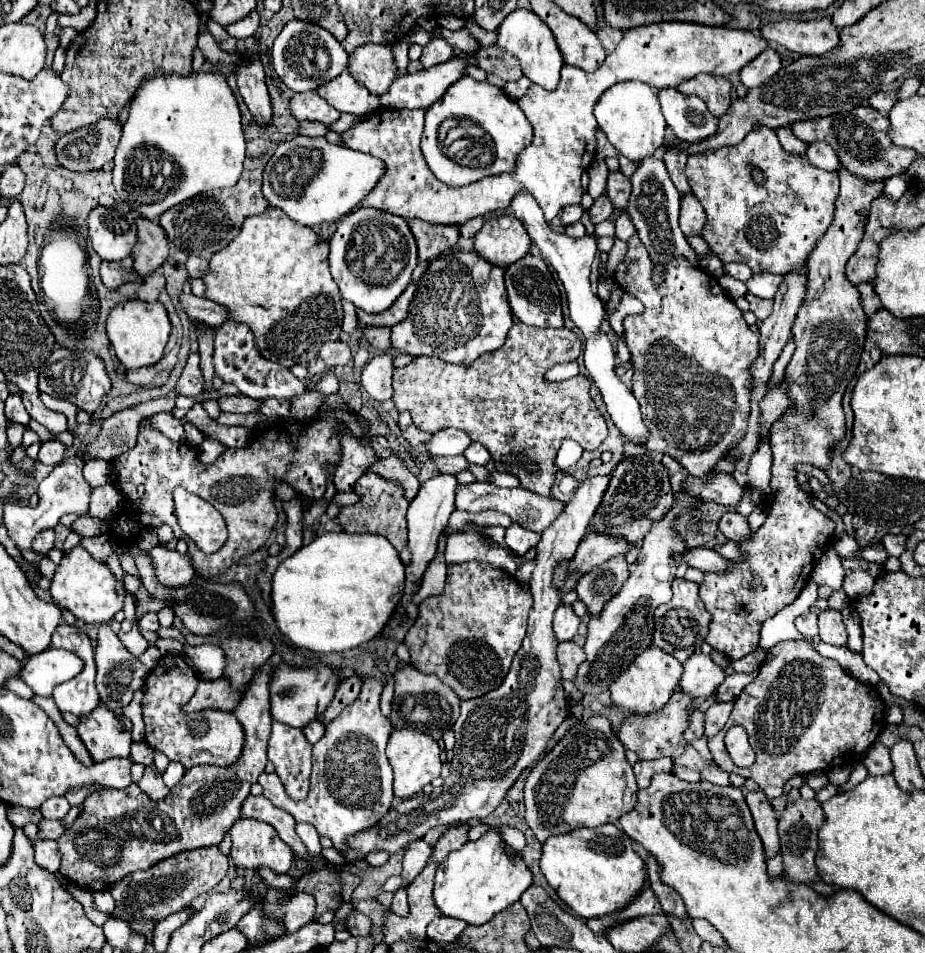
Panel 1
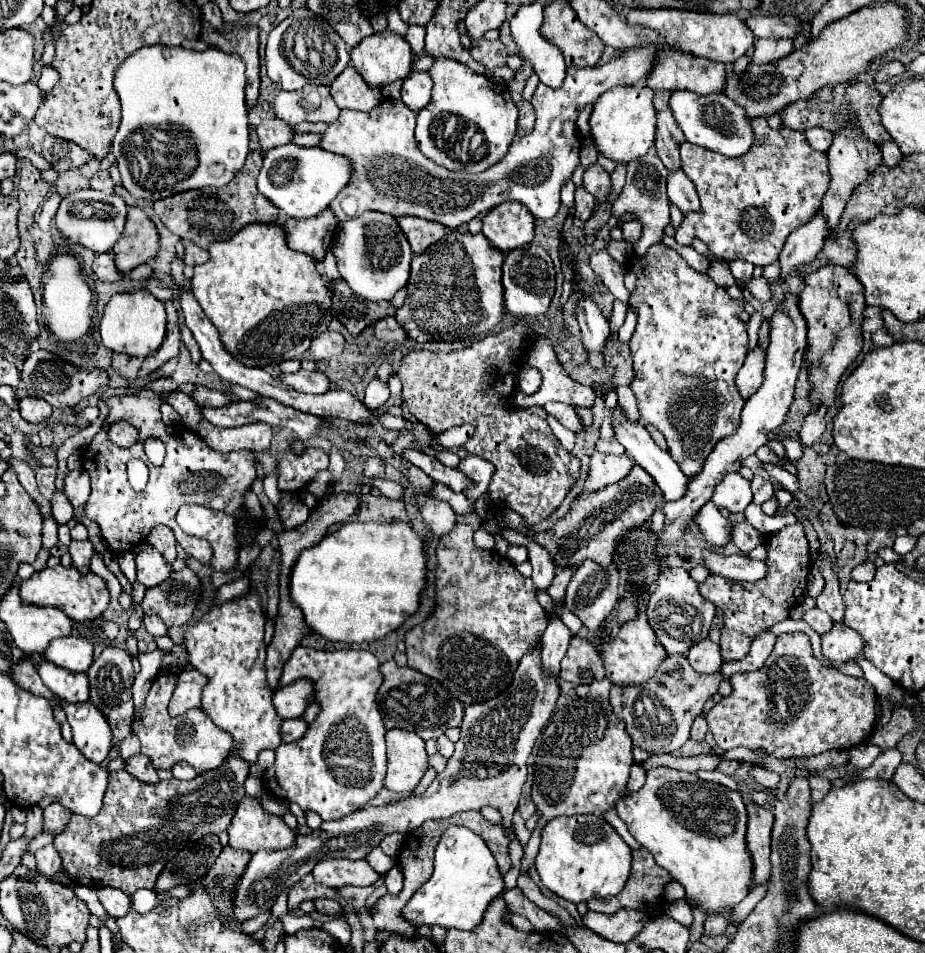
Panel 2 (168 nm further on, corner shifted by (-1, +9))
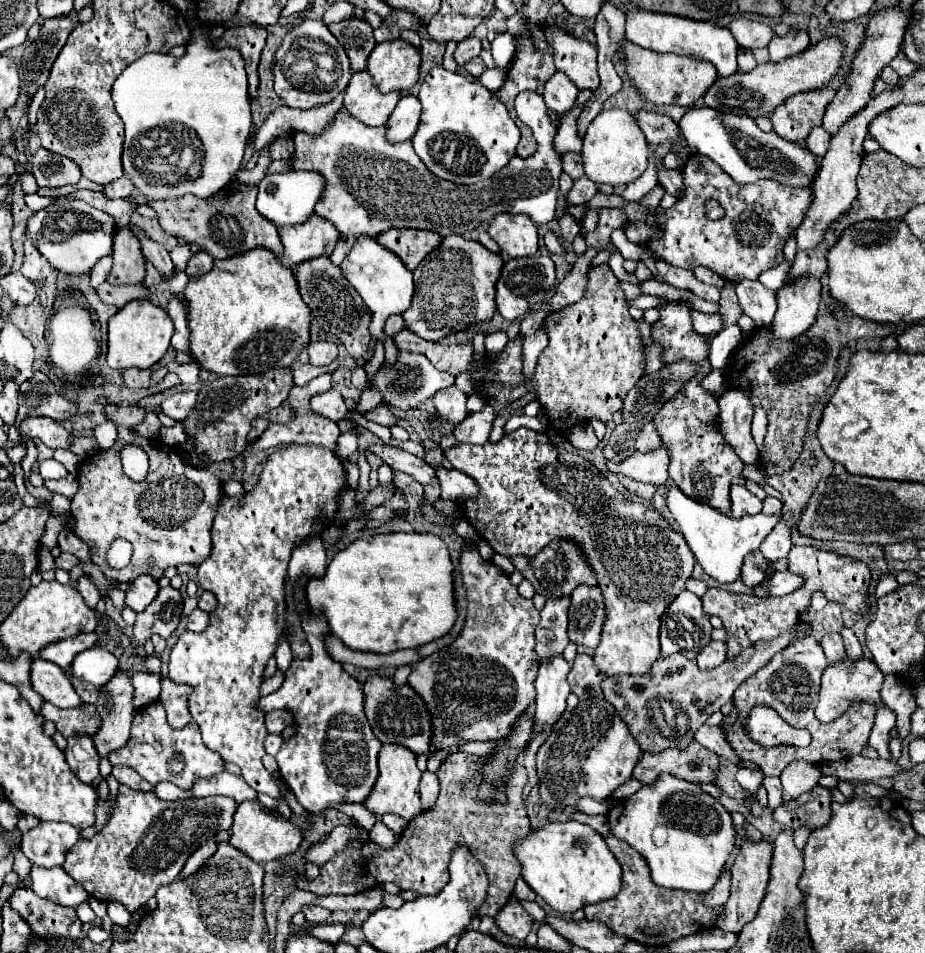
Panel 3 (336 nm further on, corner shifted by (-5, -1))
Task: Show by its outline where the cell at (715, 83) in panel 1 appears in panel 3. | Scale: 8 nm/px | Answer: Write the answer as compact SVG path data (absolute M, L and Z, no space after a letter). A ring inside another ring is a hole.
M624 42L624 50L618 52L624 56L626 70L636 84L636 90L650 100L652 104L678 104L678 106L692 106L706 88L718 78L716 68L706 60L694 60L688 56L676 56L676 54L654 54L652 50L642 50L640 46L634 46L632 42Z

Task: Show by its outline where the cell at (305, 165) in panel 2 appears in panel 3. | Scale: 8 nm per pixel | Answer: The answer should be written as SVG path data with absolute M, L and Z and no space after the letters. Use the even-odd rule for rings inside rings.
M288 170L282 174L268 174L258 184L258 198L256 198L256 210L260 216L270 220L274 226L286 226L286 224L298 224L306 222L306 218L312 216L314 204L318 202L322 194L322 176L320 174L308 174L308 172L296 172Z

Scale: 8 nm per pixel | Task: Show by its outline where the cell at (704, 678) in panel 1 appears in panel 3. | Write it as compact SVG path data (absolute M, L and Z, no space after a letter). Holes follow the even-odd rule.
M710 642L696 658L696 664L700 666L700 670L712 670L716 666L720 666L726 660L726 644L724 642Z

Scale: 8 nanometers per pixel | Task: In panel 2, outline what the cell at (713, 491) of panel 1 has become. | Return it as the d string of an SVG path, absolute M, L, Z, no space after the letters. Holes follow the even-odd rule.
M730 474L722 484L718 484L712 502L716 506L724 506L730 512L742 512L750 502L752 502L752 492L750 492L750 482L740 474Z

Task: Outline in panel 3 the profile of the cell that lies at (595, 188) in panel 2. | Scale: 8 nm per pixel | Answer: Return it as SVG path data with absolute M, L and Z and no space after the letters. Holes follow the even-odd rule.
M582 176L582 178L574 180L572 190L566 194L566 202L568 202L568 204L584 204L584 202L588 202L596 192L598 192L598 190L596 190L596 184L590 182L590 178Z

